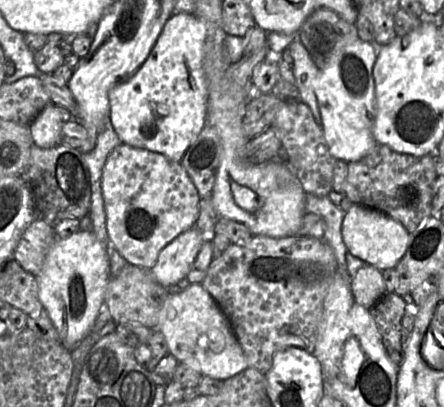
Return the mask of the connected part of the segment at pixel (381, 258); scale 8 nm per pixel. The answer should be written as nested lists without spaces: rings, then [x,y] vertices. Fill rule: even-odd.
[[[352,204],[344,214],[342,237],[349,253],[383,271],[396,267],[406,252],[410,233],[400,222],[389,215],[376,209]]]

